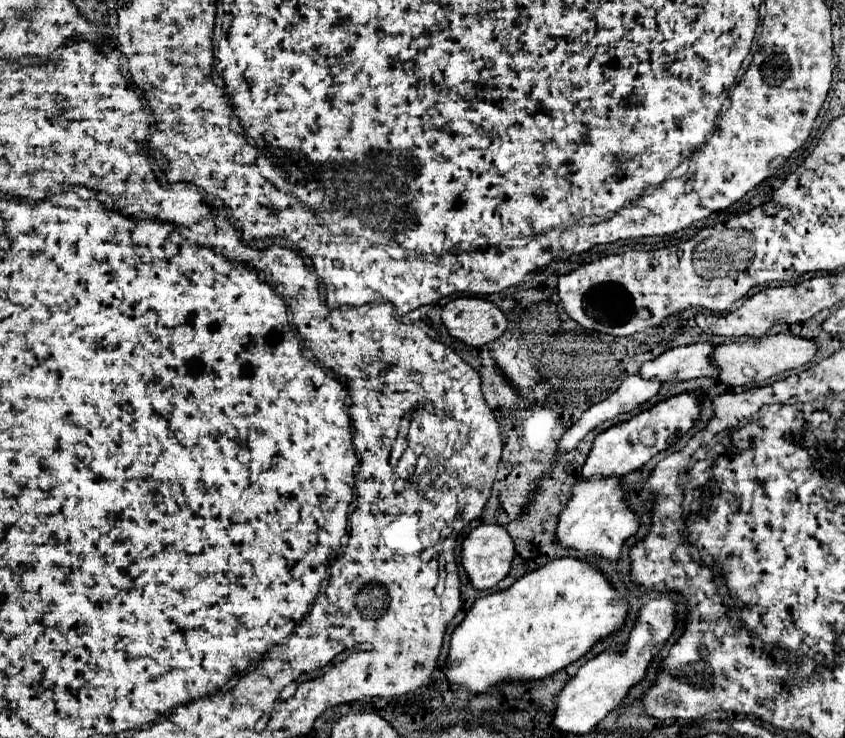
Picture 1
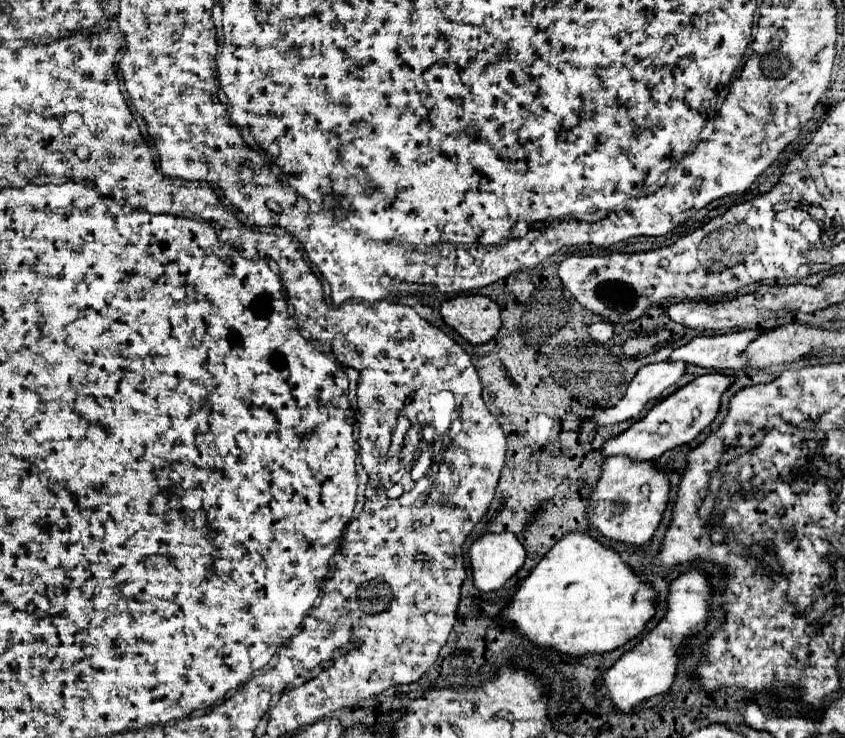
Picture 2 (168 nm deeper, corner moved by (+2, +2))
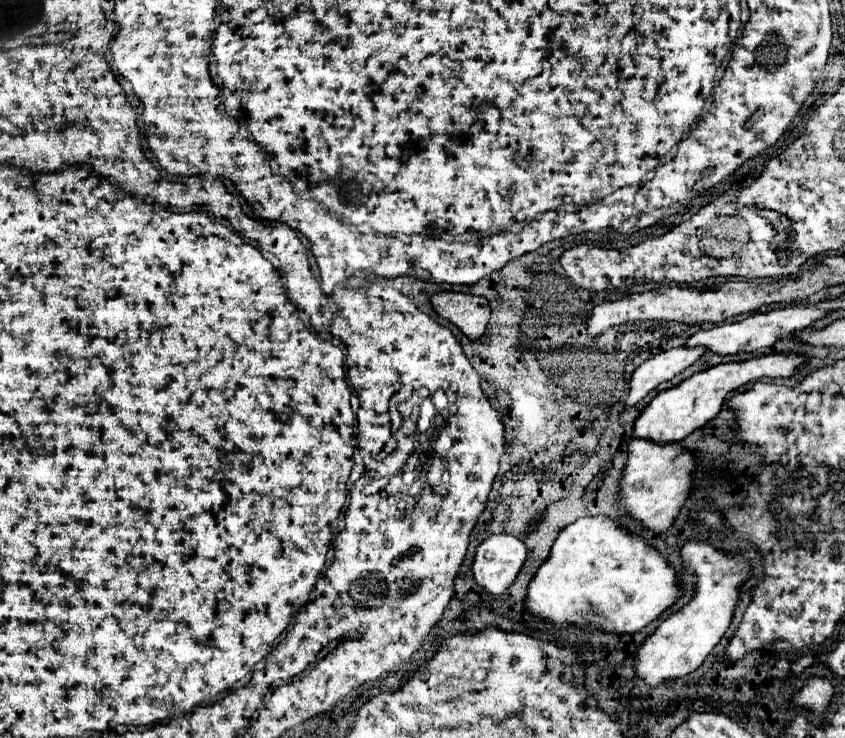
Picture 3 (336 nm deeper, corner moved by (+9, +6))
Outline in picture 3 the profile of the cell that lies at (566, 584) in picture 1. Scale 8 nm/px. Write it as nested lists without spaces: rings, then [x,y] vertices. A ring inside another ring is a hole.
[[[597,515],[579,519],[559,533],[549,559],[529,583],[525,609],[555,625],[635,633],[669,609],[681,593],[679,571],[659,549]]]

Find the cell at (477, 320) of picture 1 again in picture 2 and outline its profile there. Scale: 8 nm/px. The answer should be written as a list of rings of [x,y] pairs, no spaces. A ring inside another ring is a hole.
[[[458,295],[446,299],[440,313],[444,323],[472,345],[494,339],[500,329],[500,307],[482,295]]]

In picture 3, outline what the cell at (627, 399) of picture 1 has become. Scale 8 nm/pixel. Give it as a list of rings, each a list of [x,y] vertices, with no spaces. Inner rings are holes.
[[[677,347],[677,349],[661,351],[659,355],[641,363],[631,377],[627,407],[637,405],[647,393],[657,389],[661,383],[671,381],[675,375],[691,367],[703,353],[705,347]]]

